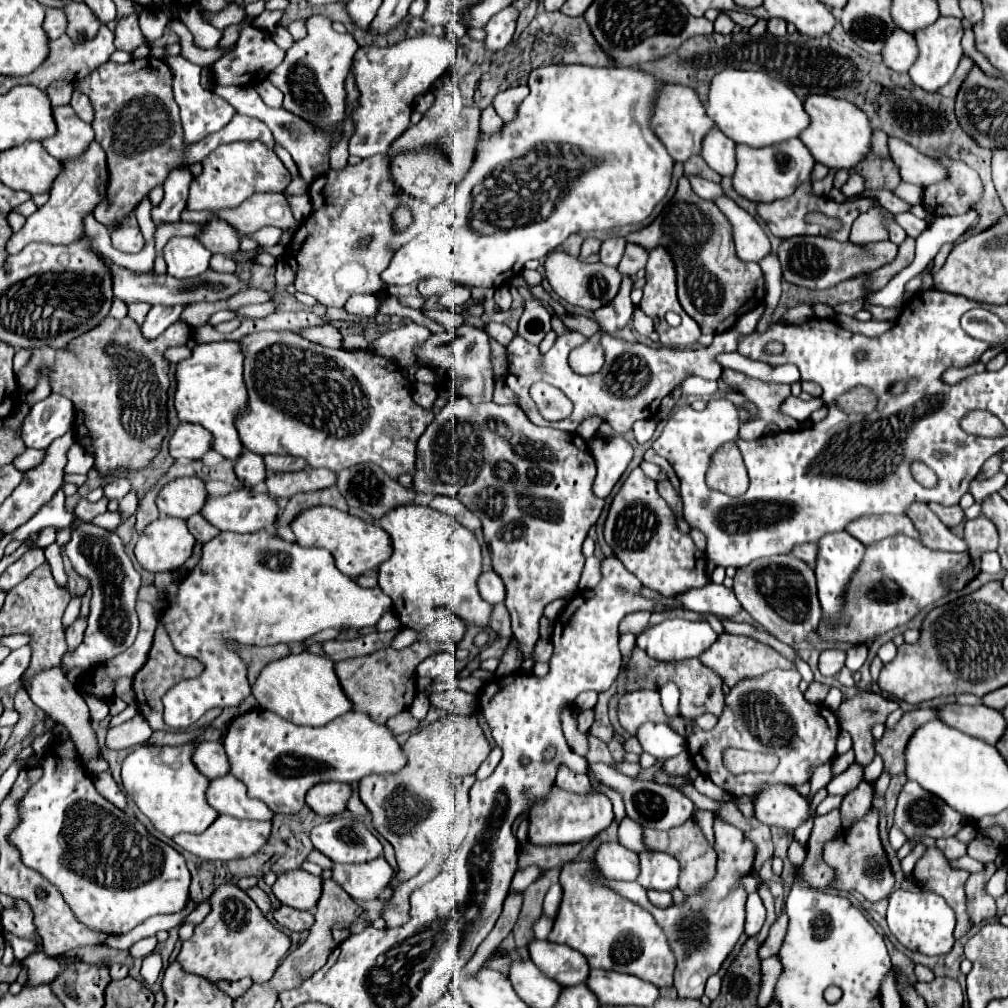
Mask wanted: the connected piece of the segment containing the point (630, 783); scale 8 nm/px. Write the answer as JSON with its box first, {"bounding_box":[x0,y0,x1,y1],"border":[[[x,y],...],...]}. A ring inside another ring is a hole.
{"bounding_box":[589,763,693,831],"border":[[[591,763],[589,769],[609,787],[617,789],[621,795],[623,795],[623,801],[625,801],[625,809],[627,809],[627,817],[641,823],[643,827],[649,827],[649,829],[659,829],[659,831],[669,831],[673,827],[679,827],[683,825],[685,821],[689,821],[689,817],[693,815],[693,801],[687,799],[681,791],[673,789],[673,787],[667,787],[667,785],[659,785],[655,783],[653,779],[651,781],[641,781],[641,779],[633,779],[633,777],[627,777],[603,763]]]}

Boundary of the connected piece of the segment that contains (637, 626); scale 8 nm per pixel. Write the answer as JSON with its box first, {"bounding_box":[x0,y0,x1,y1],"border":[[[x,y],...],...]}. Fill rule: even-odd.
{"bounding_box":[621,611,651,635],"border":[[[637,611],[637,613],[629,613],[629,617],[625,617],[621,621],[621,633],[633,633],[633,635],[639,635],[647,625],[649,625],[649,617],[651,613],[649,611]]]}

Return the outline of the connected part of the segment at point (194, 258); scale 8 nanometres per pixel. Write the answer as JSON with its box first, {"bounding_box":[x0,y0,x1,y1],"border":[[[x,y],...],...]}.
{"bounding_box":[163,237,211,279],"border":[[[173,237],[163,249],[163,257],[171,277],[187,279],[209,269],[211,253],[195,237]]]}

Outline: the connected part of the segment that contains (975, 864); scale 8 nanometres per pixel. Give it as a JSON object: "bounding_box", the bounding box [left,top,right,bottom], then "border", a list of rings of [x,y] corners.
{"bounding_box":[950,855,984,873],"border":[[[965,855],[956,860],[950,860],[950,865],[956,869],[964,869],[969,871],[970,873],[980,872],[984,869],[984,865],[970,856]]]}

